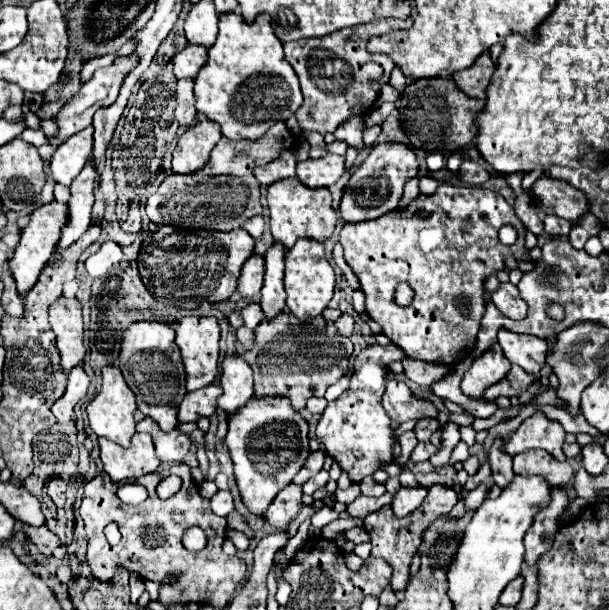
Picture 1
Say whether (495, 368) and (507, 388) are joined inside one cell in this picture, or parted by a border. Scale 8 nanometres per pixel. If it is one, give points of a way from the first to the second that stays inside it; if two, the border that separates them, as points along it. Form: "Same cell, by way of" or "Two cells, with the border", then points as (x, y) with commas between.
Two cells, with the border (485, 399), (486, 389), (503, 381), (504, 377), (507, 377), (508, 371), (512, 368), (512, 364)

